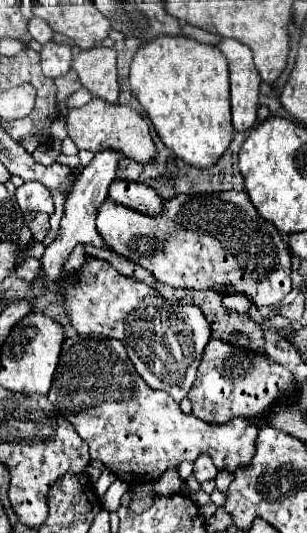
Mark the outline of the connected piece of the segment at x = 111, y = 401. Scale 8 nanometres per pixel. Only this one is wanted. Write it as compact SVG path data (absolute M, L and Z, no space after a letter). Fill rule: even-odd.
M79 334L63 342L61 362L53 378L53 386L47 394L49 402L77 428L79 436L89 444L89 454L93 460L99 460L109 468L117 478L129 486L141 482L157 480L165 470L179 466L183 460L195 462L201 454L213 458L217 470L235 472L251 464L255 454L255 438L259 428L251 418L235 418L229 426L209 426L195 418L193 414L183 414L179 404L169 398L169 394L151 390L143 378L135 372L125 346L113 338L101 338L101 334Z

